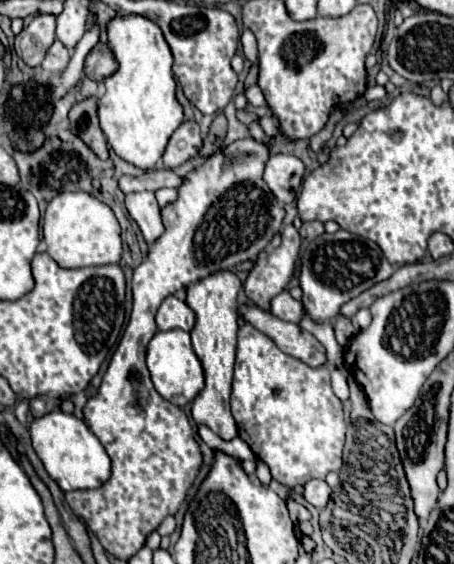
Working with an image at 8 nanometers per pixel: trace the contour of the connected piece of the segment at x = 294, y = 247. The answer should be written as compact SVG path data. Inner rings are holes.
M294 224L282 226L282 244L272 252L262 252L250 272L244 290L246 296L260 308L270 308L270 298L284 290L294 272L294 262L300 250L300 234Z

